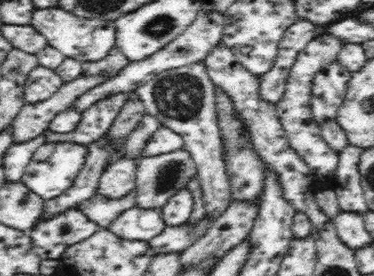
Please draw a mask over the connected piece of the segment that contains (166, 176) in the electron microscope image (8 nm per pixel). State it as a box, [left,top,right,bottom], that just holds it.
[136,149,198,209]

